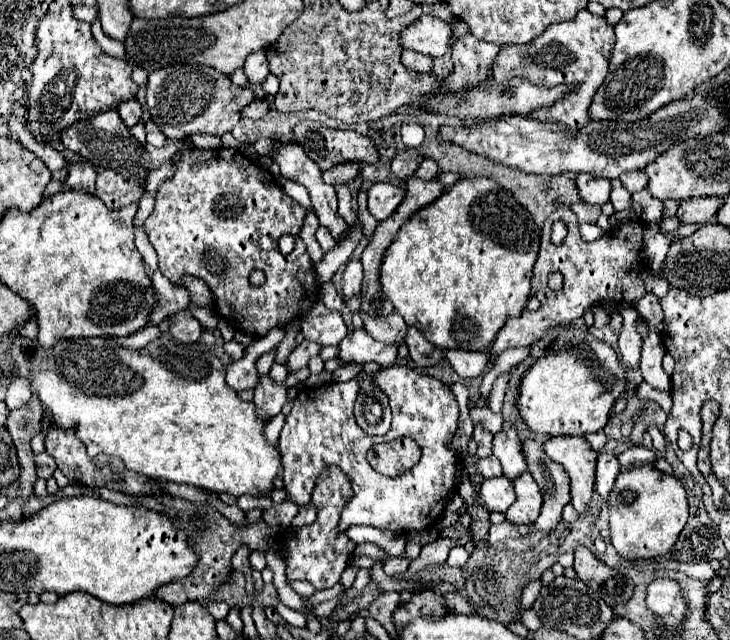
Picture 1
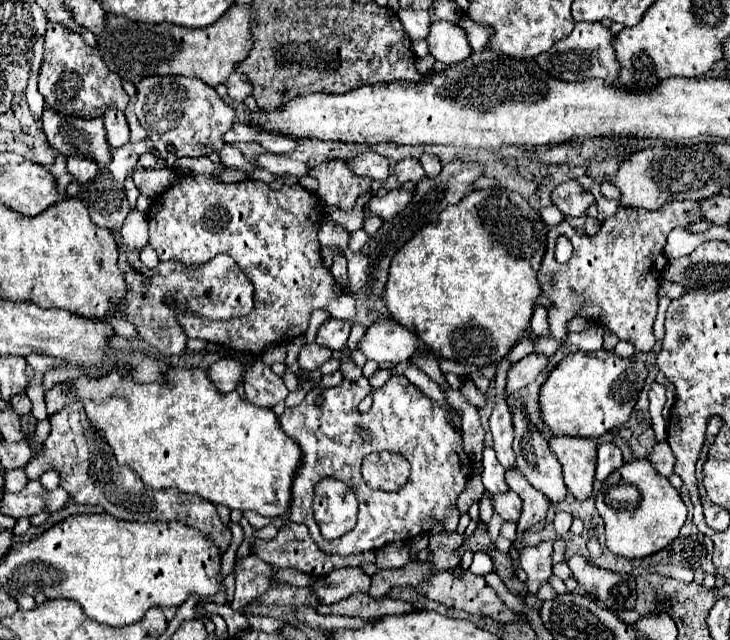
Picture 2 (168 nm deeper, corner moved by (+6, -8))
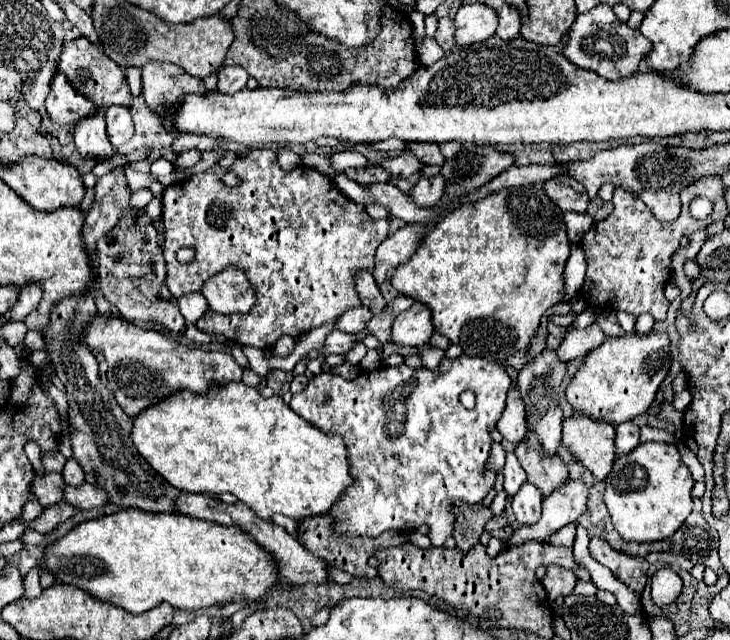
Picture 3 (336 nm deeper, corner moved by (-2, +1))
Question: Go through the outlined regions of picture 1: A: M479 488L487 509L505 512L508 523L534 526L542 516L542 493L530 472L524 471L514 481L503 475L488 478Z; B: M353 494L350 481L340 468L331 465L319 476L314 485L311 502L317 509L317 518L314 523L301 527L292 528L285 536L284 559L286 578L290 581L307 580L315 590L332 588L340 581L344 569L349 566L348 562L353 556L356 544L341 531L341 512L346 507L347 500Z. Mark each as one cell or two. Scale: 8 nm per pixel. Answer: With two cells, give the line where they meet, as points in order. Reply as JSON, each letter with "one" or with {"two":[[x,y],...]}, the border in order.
{"A":{"two":[[513,481],[512,487],[515,498],[505,512]]},"B":"one"}

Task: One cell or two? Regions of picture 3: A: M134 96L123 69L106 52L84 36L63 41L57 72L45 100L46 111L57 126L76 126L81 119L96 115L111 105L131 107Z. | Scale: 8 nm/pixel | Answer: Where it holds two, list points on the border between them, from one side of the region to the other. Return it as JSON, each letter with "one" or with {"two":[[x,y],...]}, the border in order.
{"A":{"two":[[57,72],[59,71],[78,92],[91,100],[100,109]]}}

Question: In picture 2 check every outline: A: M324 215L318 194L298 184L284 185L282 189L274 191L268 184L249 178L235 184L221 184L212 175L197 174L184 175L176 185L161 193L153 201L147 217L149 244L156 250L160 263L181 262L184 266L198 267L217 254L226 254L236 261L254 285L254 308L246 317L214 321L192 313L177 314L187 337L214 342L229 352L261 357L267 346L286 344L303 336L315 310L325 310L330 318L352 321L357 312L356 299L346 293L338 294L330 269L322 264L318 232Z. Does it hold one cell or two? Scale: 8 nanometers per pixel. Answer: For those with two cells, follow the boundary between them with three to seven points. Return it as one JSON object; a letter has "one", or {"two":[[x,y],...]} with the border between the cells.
{"A":"one"}

